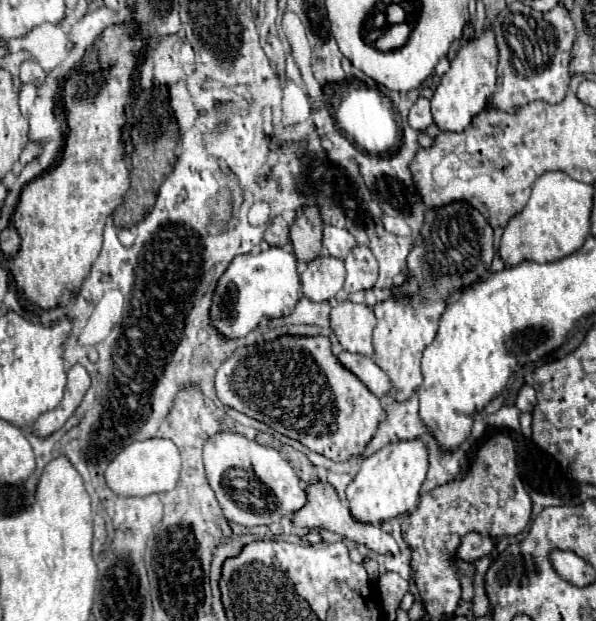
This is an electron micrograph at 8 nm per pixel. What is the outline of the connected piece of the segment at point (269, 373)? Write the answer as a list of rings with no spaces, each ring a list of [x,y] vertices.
[[[282,336],[252,350],[238,348],[220,366],[216,392],[222,404],[272,426],[334,462],[362,456],[378,424],[386,418],[380,400],[354,374],[338,366],[326,336]]]

